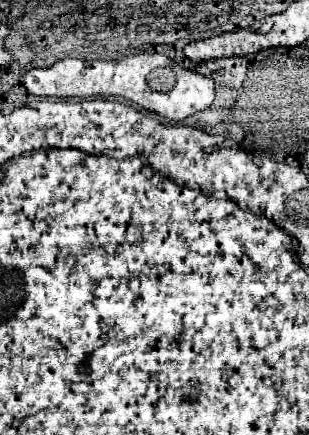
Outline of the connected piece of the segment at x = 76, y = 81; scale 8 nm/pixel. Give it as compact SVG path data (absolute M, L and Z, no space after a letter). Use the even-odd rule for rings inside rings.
M151 52L135 54L125 60L73 60L65 58L49 68L33 68L23 80L29 94L47 98L105 98L123 96L139 104L149 112L157 112L167 120L185 120L187 116L205 110L215 98L215 82L211 76L197 74L191 68L183 68L171 58Z

